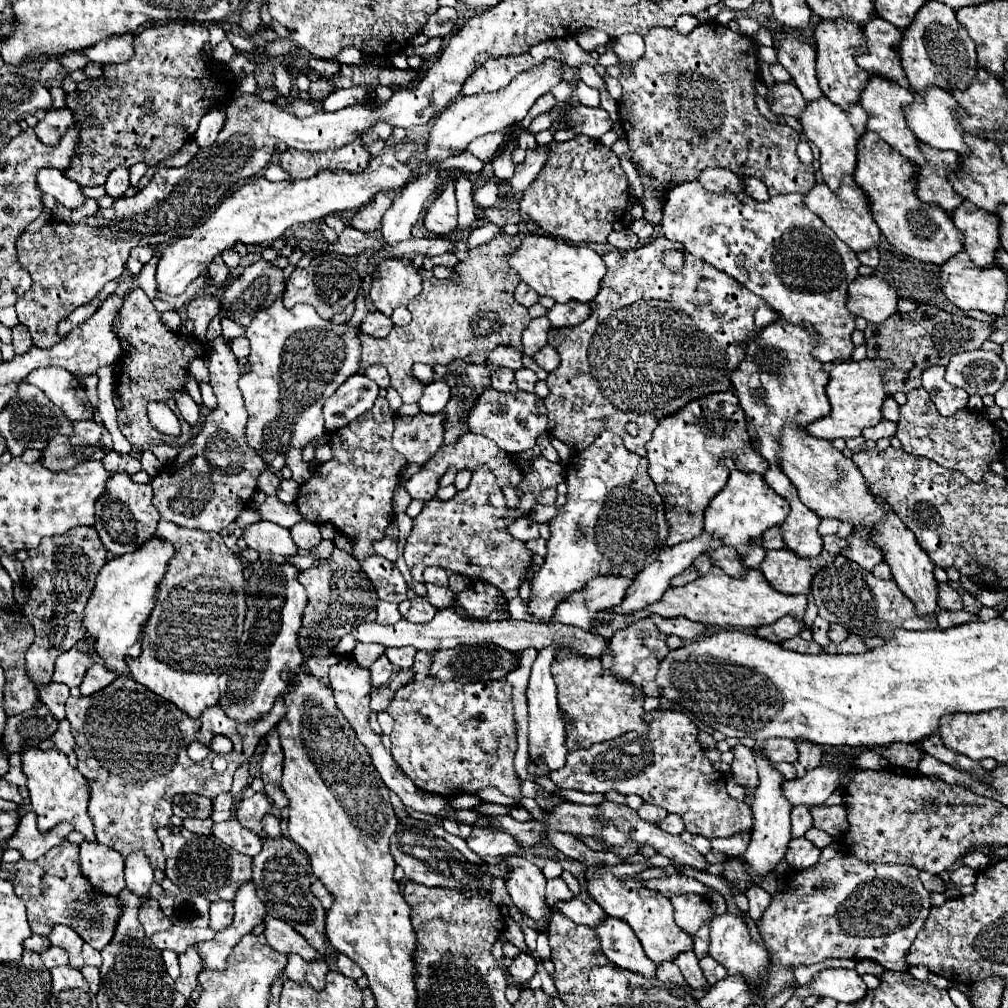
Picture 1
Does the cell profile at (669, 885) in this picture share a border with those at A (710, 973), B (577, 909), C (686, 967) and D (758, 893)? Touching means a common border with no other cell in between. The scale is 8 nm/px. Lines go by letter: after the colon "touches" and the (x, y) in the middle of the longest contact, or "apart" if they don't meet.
A: apart
B: apart
C: apart
D: apart

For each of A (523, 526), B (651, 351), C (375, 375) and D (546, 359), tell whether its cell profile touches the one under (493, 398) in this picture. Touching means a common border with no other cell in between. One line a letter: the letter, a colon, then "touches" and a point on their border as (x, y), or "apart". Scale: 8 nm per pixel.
A: apart
B: touches (546, 416)
C: apart
D: apart

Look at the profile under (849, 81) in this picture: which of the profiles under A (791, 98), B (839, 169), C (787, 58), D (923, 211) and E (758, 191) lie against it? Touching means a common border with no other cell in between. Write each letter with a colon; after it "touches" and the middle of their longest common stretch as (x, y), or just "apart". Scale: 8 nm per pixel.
A: apart
B: touches (839, 106)
C: touches (816, 72)
D: apart
E: apart

